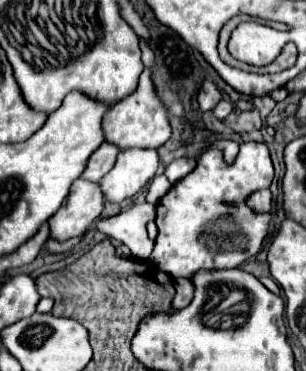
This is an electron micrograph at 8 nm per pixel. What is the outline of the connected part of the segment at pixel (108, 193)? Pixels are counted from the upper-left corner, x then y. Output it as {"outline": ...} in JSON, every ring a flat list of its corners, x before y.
{"outline":[[127,149,117,155,117,161,99,187,107,203,121,203,143,189,159,167,155,149]]}

